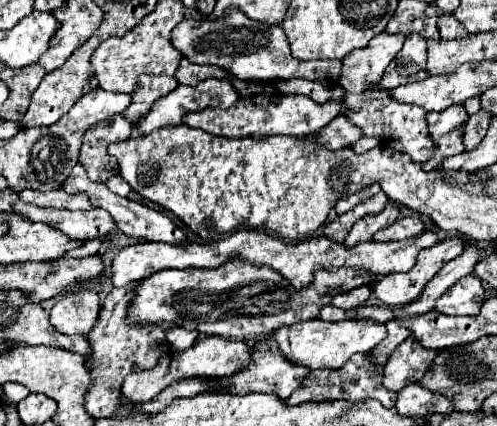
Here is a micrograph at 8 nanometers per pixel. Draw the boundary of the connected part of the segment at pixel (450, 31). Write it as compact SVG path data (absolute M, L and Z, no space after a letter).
M439 16L439 32L443 40L453 40L453 38L465 38L469 32L465 30L465 26L455 18L455 16Z

